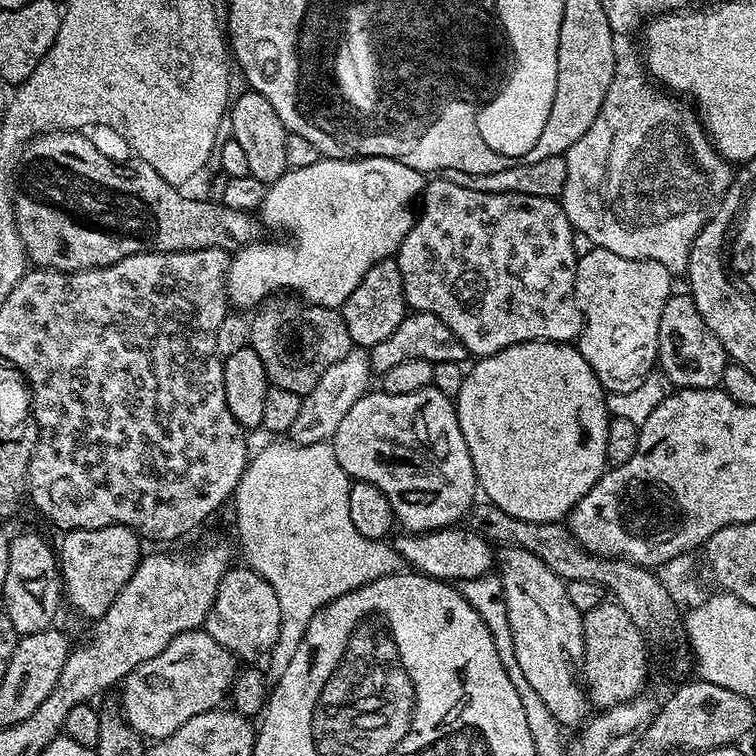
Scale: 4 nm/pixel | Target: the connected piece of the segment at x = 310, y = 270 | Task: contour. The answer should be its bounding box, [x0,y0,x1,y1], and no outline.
[228,156,426,310]

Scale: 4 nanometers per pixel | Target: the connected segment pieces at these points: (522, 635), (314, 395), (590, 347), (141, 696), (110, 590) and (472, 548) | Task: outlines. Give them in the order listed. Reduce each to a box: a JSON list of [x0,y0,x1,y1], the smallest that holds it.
[[498,547,590,729],[290,347,374,444],[575,247,674,393],[118,631,237,741],[58,524,142,620],[394,526,494,582]]

